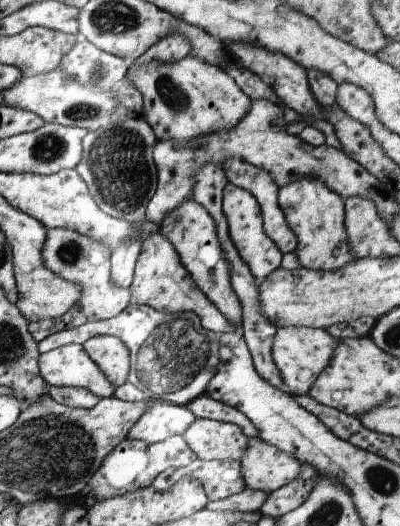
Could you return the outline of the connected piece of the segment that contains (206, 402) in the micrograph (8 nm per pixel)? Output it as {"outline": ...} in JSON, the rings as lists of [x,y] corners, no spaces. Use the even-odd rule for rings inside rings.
{"outline":[[[207,394],[195,397],[186,406],[197,418],[208,418],[219,422],[236,424],[248,439],[258,436],[258,430],[242,412],[232,406],[223,404],[221,401],[212,399]]]}

